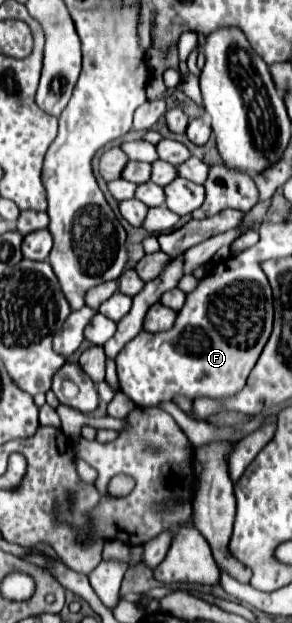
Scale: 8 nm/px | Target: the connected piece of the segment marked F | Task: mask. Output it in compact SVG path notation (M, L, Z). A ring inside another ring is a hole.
M240 254L226 260L220 260L210 274L198 280L198 286L186 294L186 302L176 316L176 322L170 330L164 332L140 332L134 340L124 346L124 352L116 356L116 370L120 390L134 400L138 406L158 406L160 402L174 400L176 394L188 396L192 400L200 396L224 398L234 396L246 384L250 370L254 368L262 352L262 332L266 318L266 302L270 300L270 332L272 332L272 290L266 274L260 270L262 256Z

